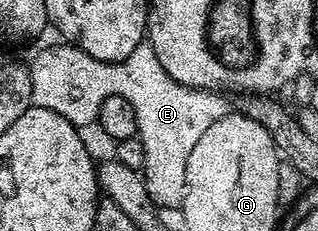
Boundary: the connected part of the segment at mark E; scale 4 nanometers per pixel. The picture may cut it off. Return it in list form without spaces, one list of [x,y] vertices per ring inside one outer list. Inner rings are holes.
[[[148,40],[140,42],[121,62],[95,60],[87,52],[72,44],[49,46],[28,63],[31,76],[32,105],[59,112],[72,126],[86,128],[97,121],[97,113],[107,96],[123,96],[135,110],[137,135],[143,143],[145,166],[143,177],[147,192],[157,207],[181,207],[187,184],[187,156],[202,138],[203,132],[231,113],[224,93],[212,90],[193,90],[171,80],[155,56],[155,48]]]

